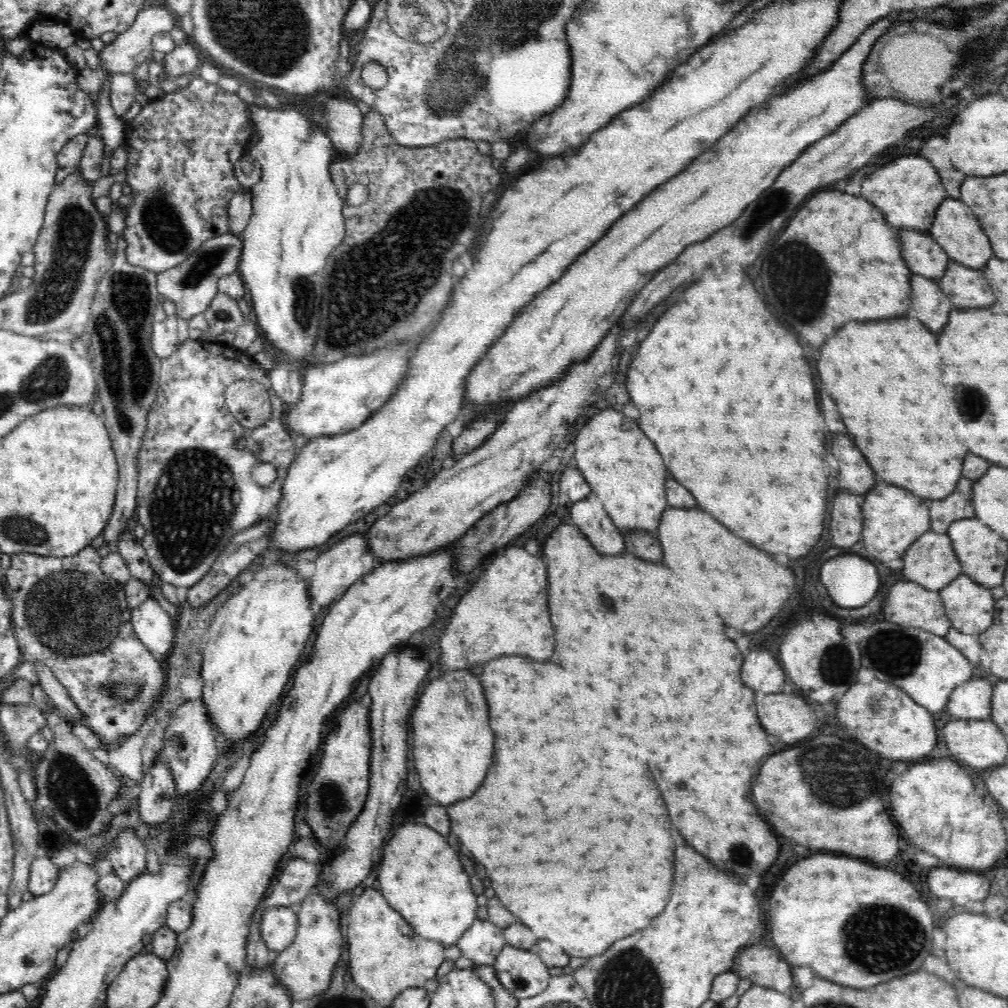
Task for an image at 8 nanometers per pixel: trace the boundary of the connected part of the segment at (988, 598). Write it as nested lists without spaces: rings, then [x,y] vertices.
[[[959,574],[938,594],[951,626],[964,634],[979,635],[995,619],[995,600],[991,590],[967,574]]]

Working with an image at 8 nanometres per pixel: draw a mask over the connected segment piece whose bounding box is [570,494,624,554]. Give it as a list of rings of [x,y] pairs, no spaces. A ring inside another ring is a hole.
[[[589,494],[586,498],[572,504],[570,515],[572,515],[570,519],[572,524],[585,534],[600,554],[618,554],[624,550],[623,535],[608,518],[596,494]]]

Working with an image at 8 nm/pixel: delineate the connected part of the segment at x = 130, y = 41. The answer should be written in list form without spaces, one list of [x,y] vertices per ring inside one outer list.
[[[150,6],[138,11],[130,28],[126,32],[118,34],[112,44],[105,44],[104,48],[97,54],[98,58],[100,58],[99,74],[102,70],[111,72],[113,75],[134,72],[136,66],[146,61],[148,56],[152,56],[154,50],[152,36],[156,36],[160,32],[170,33],[174,28],[174,14],[166,7],[155,8]]]

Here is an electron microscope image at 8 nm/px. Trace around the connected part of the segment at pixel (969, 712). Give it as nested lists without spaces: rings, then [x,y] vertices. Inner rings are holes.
[[[970,679],[953,688],[945,710],[952,718],[990,720],[993,686],[986,679]]]

